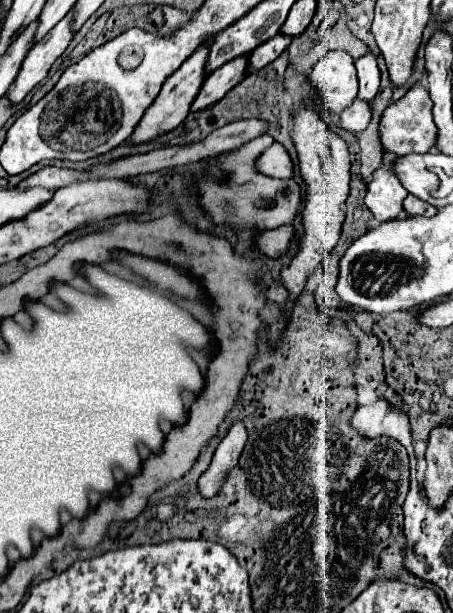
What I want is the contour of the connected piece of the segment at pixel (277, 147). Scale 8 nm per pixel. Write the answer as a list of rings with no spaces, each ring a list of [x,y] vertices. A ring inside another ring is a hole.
[[[274,143],[272,147],[268,147],[258,157],[256,165],[268,177],[276,177],[276,179],[292,179],[294,177],[294,163],[292,163],[286,147],[280,143]]]

